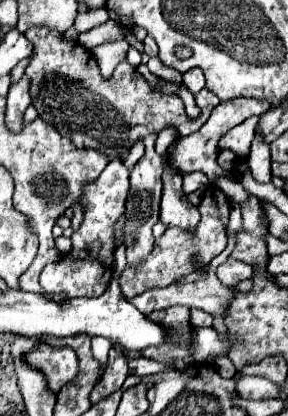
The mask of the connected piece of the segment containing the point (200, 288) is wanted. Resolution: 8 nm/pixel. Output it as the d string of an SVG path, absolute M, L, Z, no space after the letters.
M232 204L227 227L227 247L221 253L221 256L217 256L217 258L209 264L209 274L205 274L205 278L197 278L197 274L191 272L191 274L187 274L185 278L181 278L179 282L173 282L171 286L165 286L165 288L149 288L149 290L145 290L143 294L131 298L129 302L133 302L133 306L137 306L137 310L141 310L141 314L145 314L145 316L151 314L153 310L165 310L165 308L175 306L175 304L183 304L183 306L189 306L189 308L201 308L201 310L205 310L205 312L209 312L209 314L213 314L213 316L225 316L225 314L227 314L227 308L229 308L229 302L231 302L233 296L235 296L235 290L223 286L223 284L217 280L215 268L221 265L221 262L225 262L234 250L237 232L241 227L241 222L240 207L237 204Z

